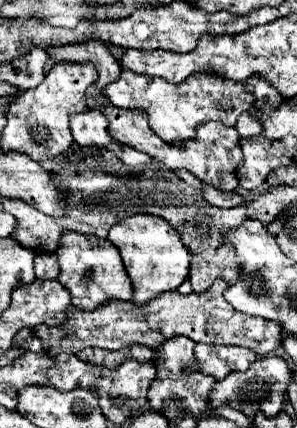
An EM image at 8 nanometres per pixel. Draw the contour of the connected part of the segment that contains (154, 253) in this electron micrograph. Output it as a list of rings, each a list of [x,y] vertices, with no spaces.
[[[129,215],[109,229],[107,237],[121,253],[127,275],[133,283],[133,303],[147,303],[159,293],[175,291],[189,275],[189,251],[181,243],[177,231],[161,217],[155,215]]]

